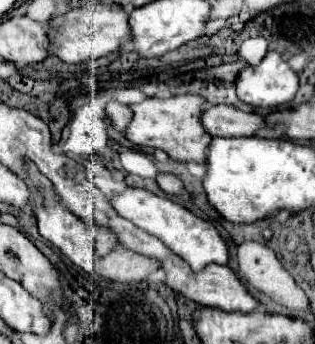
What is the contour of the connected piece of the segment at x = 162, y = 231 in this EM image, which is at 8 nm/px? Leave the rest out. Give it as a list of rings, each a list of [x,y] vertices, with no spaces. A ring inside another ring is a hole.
[[[129,187],[127,191],[119,193],[111,205],[121,217],[129,219],[133,225],[147,231],[149,235],[155,235],[157,239],[161,239],[175,255],[187,261],[193,271],[203,271],[203,267],[211,263],[217,263],[217,265],[229,263],[227,243],[223,241],[219,231],[209,221],[193,215],[189,209],[185,209],[177,201],[171,201],[167,197],[157,197],[145,189]]]

